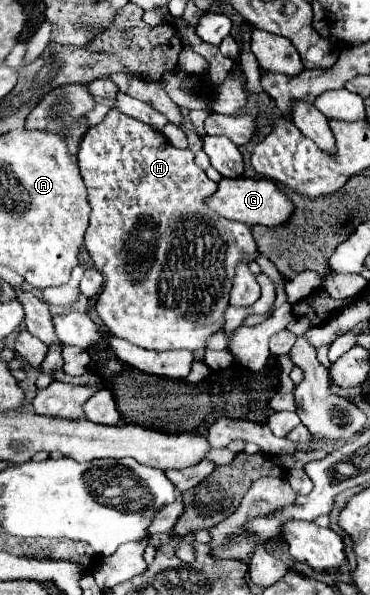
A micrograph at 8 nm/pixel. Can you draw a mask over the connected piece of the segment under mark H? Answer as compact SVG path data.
M111 108L101 124L87 130L87 134L81 140L77 160L79 160L83 182L85 182L87 192L89 192L89 204L93 208L91 210L91 224L87 228L87 234L85 234L85 250L89 252L95 268L105 278L103 292L99 294L99 298L95 302L95 310L97 310L97 316L101 318L101 322L107 326L107 330L113 336L123 338L123 340L127 340L131 344L141 346L141 348L149 348L149 350L179 350L179 348L185 348L185 350L191 350L191 352L203 348L205 340L211 334L215 334L217 330L221 330L221 326L225 324L223 312L225 312L225 308L229 304L229 288L231 288L231 282L233 282L235 266L241 260L251 262L251 260L257 258L257 244L255 244L255 240L251 236L249 226L245 226L241 222L227 220L223 216L217 216L215 212L209 212L209 208L205 206L203 200L217 192L217 184L213 180L209 180L207 174L193 162L193 152L191 150L179 150L179 148L171 146L171 142L161 132L153 130L147 124L141 124L139 120L119 112L117 108Z

